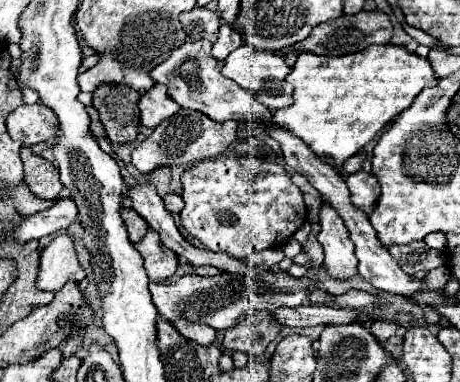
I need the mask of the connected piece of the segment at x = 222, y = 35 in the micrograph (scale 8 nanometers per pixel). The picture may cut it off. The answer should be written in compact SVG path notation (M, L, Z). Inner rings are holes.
M223 24L219 30L219 40L213 44L211 56L217 60L225 60L235 48L239 48L243 44L243 38L237 30L233 30L229 24Z

